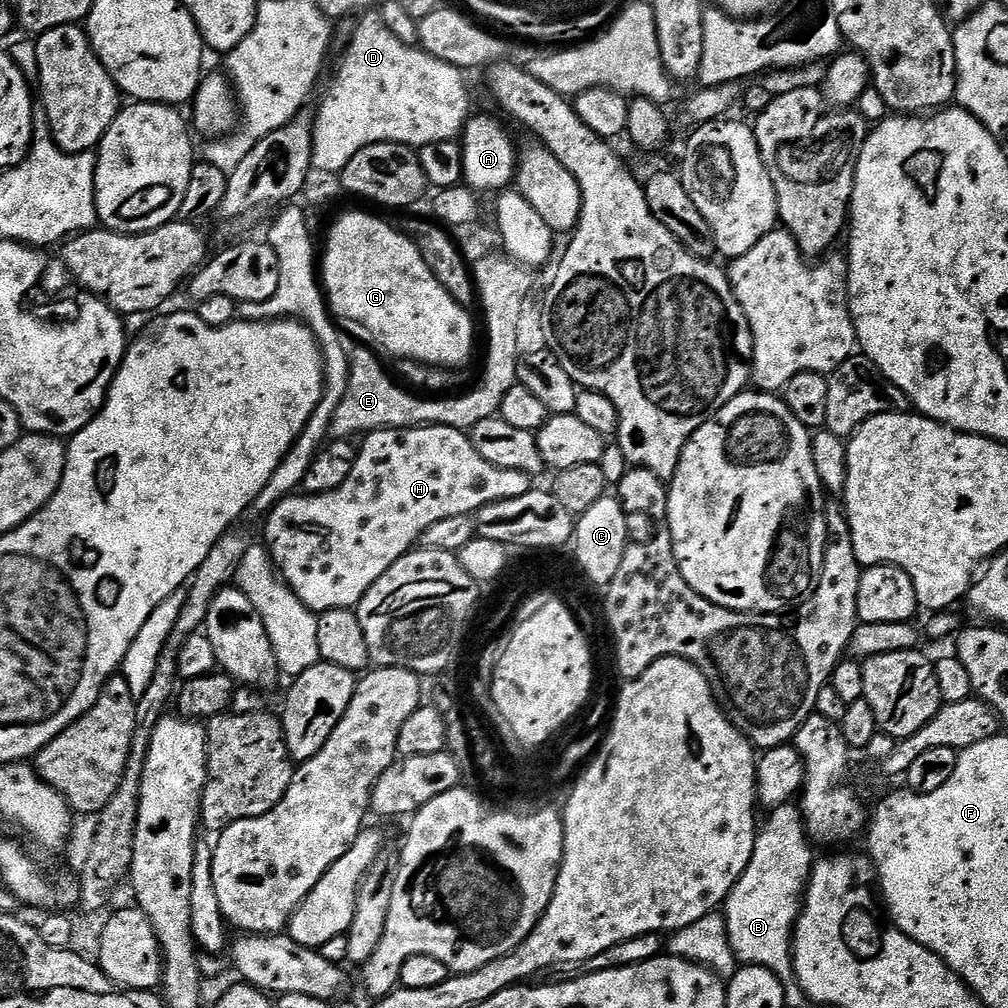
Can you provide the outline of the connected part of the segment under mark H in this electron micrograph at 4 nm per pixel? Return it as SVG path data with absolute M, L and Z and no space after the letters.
M429 424L418 428L383 428L377 432L367 433L363 437L364 445L361 443L358 448L358 455L354 462L354 470L350 472L350 478L338 486L338 490L330 490L321 496L309 496L307 494L293 494L287 496L285 500L280 500L272 507L268 513L264 524L263 543L268 552L272 555L272 563L276 565L277 572L280 573L285 584L292 589L292 592L308 607L309 610L317 614L338 610L339 608L355 609L359 605L360 599L368 593L370 586L394 566L407 552L413 551L423 541L426 530L434 526L434 522L442 522L445 518L454 518L454 514L475 514L482 506L502 502L510 498L522 498L522 494L533 491L533 477L522 474L518 470L502 470L498 466L490 466L478 450L474 450L468 432L459 432L457 428L447 428L441 424Z

